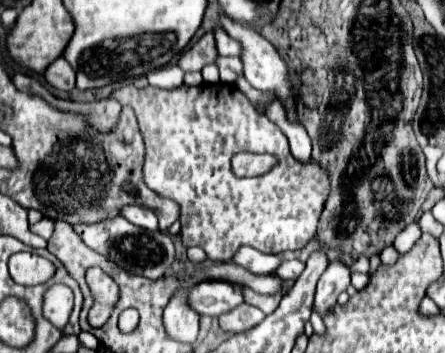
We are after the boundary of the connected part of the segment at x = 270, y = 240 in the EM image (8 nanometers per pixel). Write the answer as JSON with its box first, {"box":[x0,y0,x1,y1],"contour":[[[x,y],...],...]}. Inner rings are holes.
{"box":[112,83,328,261],"contour":[[[214,83],[214,85],[198,85],[198,87],[176,87],[176,89],[160,89],[160,87],[144,87],[138,89],[134,85],[124,85],[112,93],[120,103],[130,105],[140,123],[140,133],[146,143],[146,159],[144,159],[144,183],[164,195],[180,203],[182,209],[182,243],[186,247],[198,245],[206,251],[210,261],[230,261],[234,253],[250,245],[264,253],[282,253],[302,249],[316,233],[318,217],[324,209],[324,201],[328,197],[328,181],[326,173],[310,165],[300,165],[288,147],[286,135],[280,127],[270,121],[266,115],[252,111],[252,103],[238,91],[234,85]],[[238,151],[252,153],[270,153],[278,157],[278,163],[272,171],[256,177],[256,179],[238,179],[230,169],[230,159]]]}

